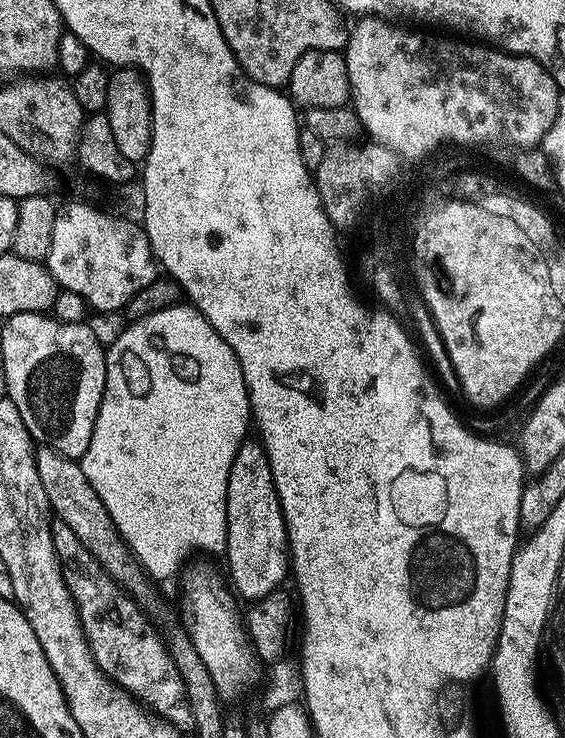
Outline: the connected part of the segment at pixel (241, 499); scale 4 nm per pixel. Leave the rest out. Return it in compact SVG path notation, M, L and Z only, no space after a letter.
M245 439L232 463L228 479L228 572L232 575L230 584L237 593L245 596L245 601L260 600L266 594L277 591L290 572L290 553L288 550L288 531L284 525L284 515L280 499L274 486L274 474L270 470L268 455L259 439Z

